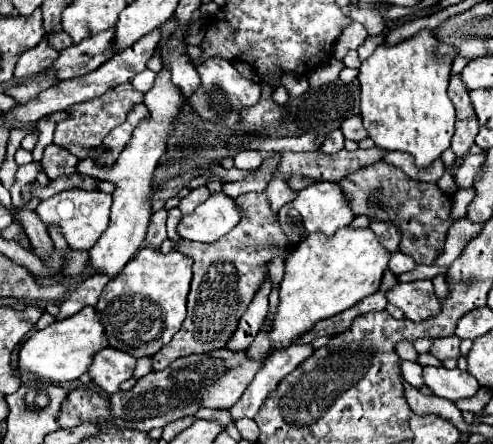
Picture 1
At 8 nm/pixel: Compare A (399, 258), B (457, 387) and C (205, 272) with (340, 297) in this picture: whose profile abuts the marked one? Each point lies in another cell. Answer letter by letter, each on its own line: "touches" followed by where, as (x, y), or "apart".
A: touches (388, 261)
B: apart
C: touches (290, 253)

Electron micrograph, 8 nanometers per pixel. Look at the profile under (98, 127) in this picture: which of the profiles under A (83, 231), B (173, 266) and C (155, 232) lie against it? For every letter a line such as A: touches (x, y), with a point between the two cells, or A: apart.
A: apart
B: apart
C: apart

